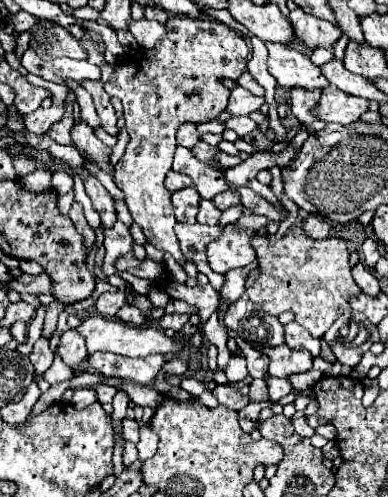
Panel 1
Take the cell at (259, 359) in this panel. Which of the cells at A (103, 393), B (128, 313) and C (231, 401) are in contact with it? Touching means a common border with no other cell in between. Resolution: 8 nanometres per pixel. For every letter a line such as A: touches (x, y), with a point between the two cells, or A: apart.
A: apart
B: apart
C: apart

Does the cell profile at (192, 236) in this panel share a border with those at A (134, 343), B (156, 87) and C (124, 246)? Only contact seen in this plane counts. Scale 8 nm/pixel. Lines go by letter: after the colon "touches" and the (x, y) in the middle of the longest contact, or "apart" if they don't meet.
A: apart
B: touches (178, 241)
C: apart

